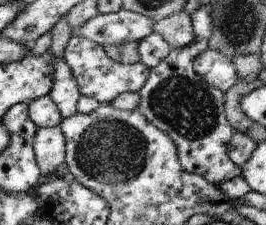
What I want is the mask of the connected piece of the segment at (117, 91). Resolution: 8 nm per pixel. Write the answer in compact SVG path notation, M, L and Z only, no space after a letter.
M72 35L68 40L67 46L64 50L64 58L77 80L81 96L91 96L101 104L109 104L123 92L138 92L146 85L147 78L150 75L150 68L148 68L146 64L141 63L141 61L136 64L123 64L121 62L116 62L115 60L112 60L104 50L105 48L103 45L87 39L85 36Z

